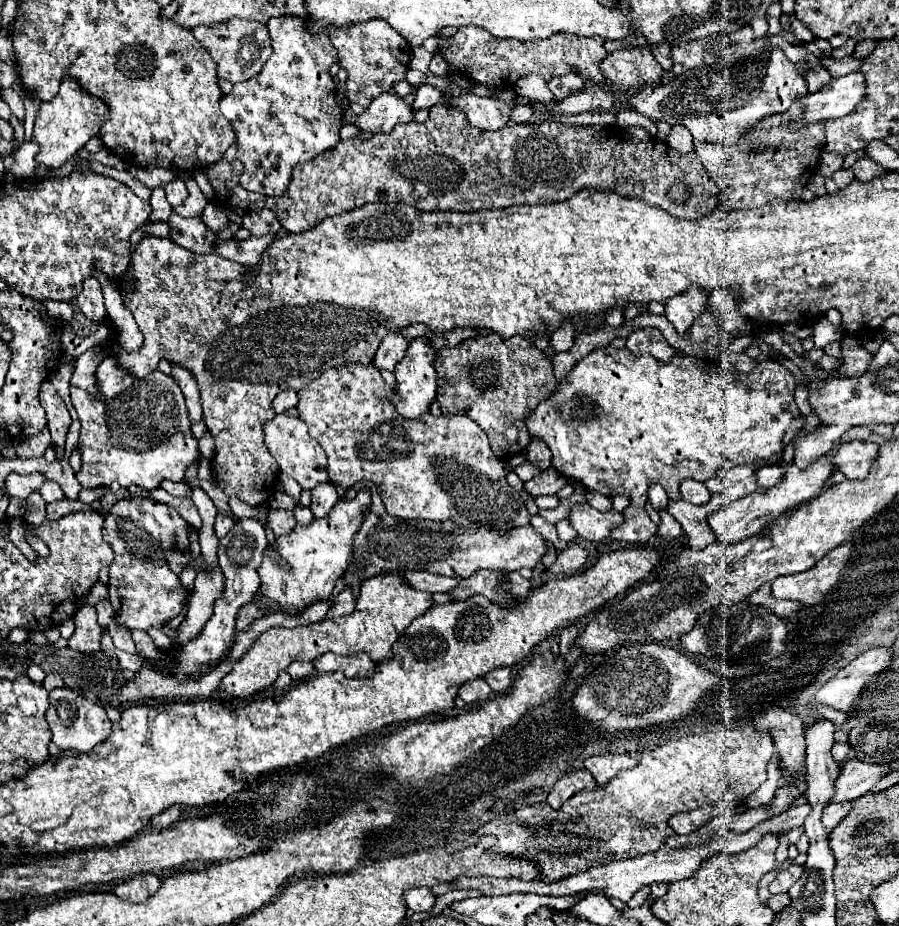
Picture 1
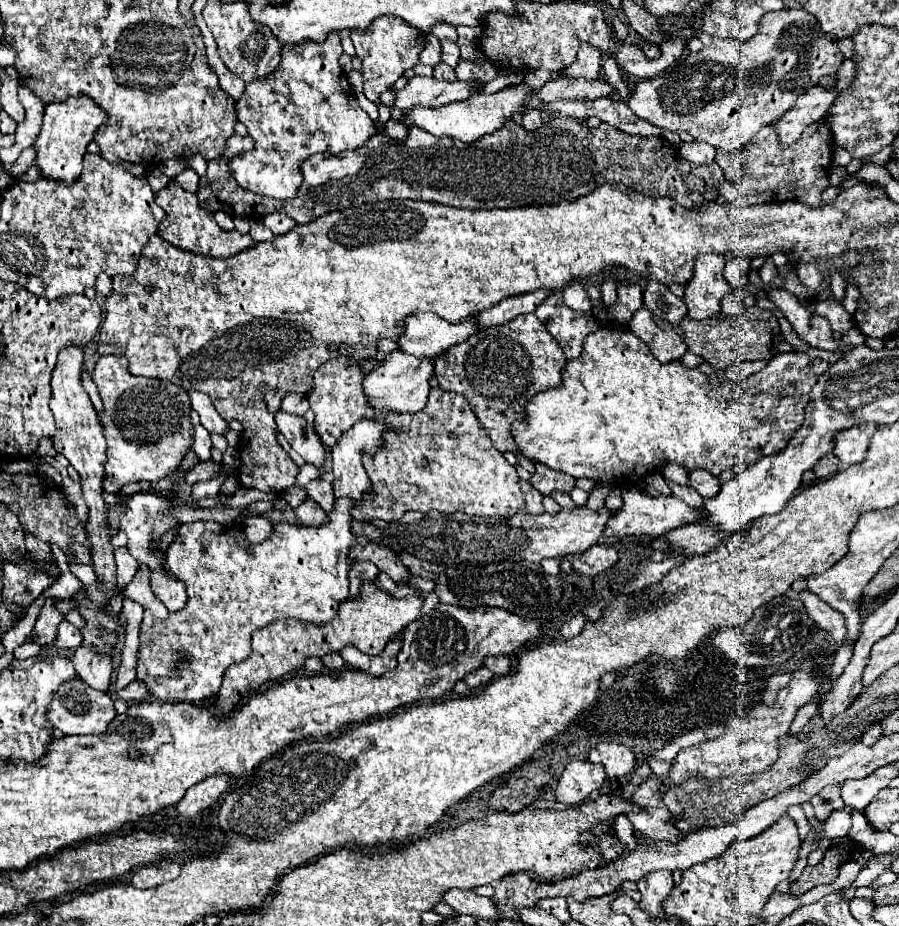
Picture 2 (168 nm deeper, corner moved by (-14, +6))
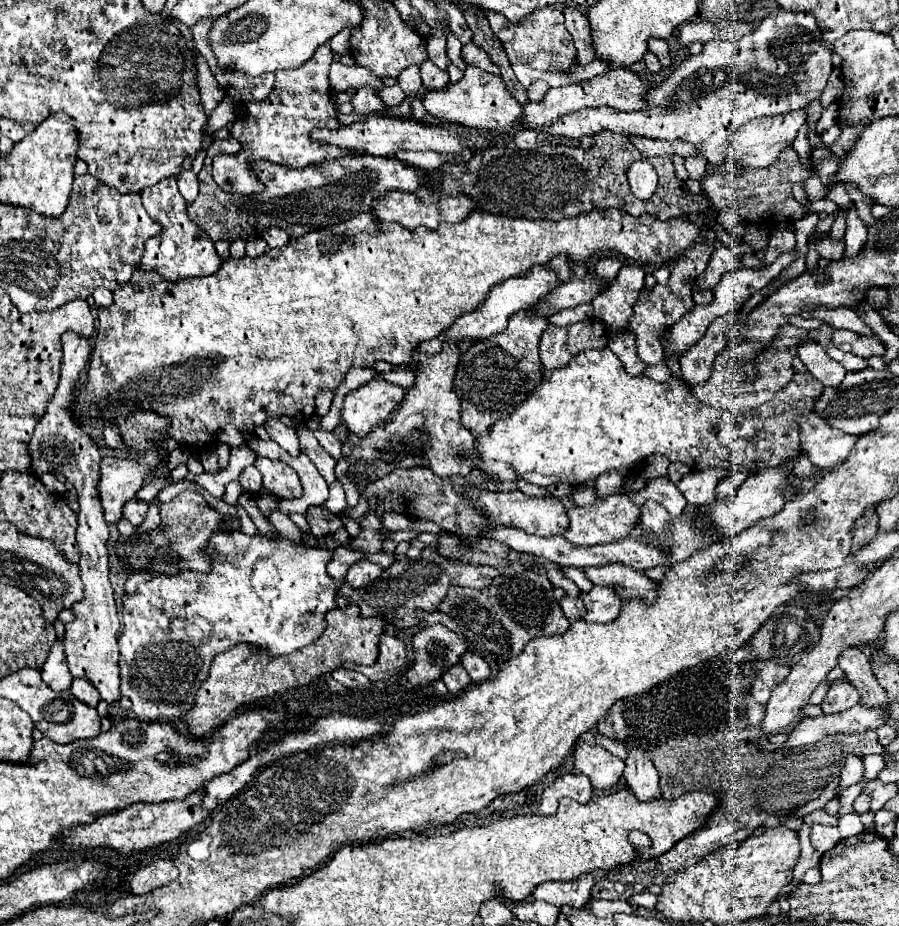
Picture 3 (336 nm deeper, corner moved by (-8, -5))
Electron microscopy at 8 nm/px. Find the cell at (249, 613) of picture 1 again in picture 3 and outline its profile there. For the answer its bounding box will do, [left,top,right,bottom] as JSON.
[118,532,338,720]

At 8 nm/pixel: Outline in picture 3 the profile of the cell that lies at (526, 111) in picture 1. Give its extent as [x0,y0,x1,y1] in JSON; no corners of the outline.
[514,130,538,150]

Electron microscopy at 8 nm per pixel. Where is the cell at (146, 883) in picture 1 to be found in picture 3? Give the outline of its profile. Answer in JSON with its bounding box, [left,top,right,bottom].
[130,860,178,896]

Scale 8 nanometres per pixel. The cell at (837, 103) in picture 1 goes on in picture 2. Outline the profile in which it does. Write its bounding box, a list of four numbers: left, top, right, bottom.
[774,85,838,147]

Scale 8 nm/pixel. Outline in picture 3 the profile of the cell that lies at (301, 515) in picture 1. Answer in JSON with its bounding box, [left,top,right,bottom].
[322,482,346,514]

